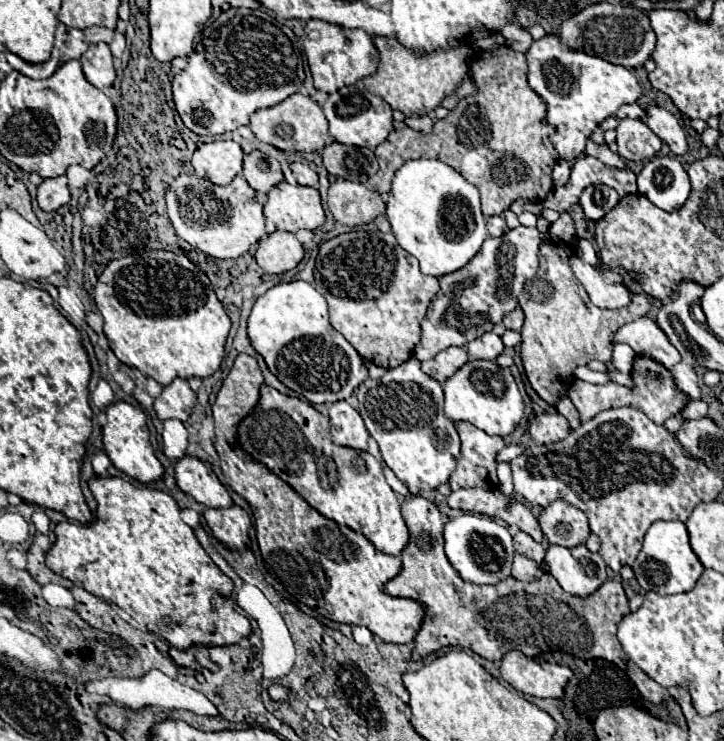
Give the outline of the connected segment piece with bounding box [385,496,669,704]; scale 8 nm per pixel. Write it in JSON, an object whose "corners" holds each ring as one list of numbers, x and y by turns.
{"corners":[[413,496,411,500,403,502,401,512,403,512,403,518,407,522,411,536,409,536,409,544,401,552,403,568,395,578,391,578,385,584,385,592,389,596,413,598,419,604,423,604,423,608,425,608,423,624,415,636,415,648,411,652,413,660,421,660,421,658,429,656,431,652,437,652,439,648,445,648,445,646,471,648,473,652,477,652,479,656,483,656,487,660,501,660,509,650,519,650,527,658,535,658,539,654,559,650,559,652,573,654,577,658,603,658,603,660,615,662,617,666,621,666,621,670,627,672,627,676,631,678,631,682,637,686,637,690,641,692,641,696,645,700,649,700,653,704,661,704,661,702,669,700,667,690,663,686,659,686,655,680,651,680,621,650,621,644,617,640,617,624,623,620,623,616,629,614,629,602,627,602,625,590,619,582,607,580,595,594,585,596,585,598,577,598,577,596,561,590,561,586,557,584,557,580,551,574,543,574,543,578,535,580,535,582,519,582,515,578,509,578,495,586,469,584,469,582,461,580,461,576,457,574,457,570,449,564,449,560,445,556,445,550,443,550,445,520,443,520,439,508,431,500,425,500,423,496]]}

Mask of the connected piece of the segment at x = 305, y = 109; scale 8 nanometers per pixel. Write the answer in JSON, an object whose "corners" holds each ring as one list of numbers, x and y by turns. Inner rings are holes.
{"corners":[[293,94,287,100,271,106,271,108,257,110,251,116,251,130,253,130,255,138,259,138,261,142,271,144,279,150,317,152,335,141,327,132,327,118,325,118,321,106,303,94]]}

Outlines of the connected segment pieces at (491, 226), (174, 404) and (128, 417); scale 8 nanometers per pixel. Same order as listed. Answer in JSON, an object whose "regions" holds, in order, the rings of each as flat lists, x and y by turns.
{"regions":[[[499,214,499,216,491,216,487,218,487,230,491,236,503,236,507,226,505,226,505,216]],[[175,378,169,386,163,388,161,396,155,398,155,412,161,420,189,420,191,410,195,406,197,398,195,392,189,388,189,382,183,378]],[[127,402,111,404,107,408,107,424,103,426,103,446,105,446,105,454,111,458,113,466,119,468,123,474,135,478,137,482,151,484,151,482,157,482,163,478,165,470,153,454,147,420,145,420,145,414,141,408,135,408]]]}

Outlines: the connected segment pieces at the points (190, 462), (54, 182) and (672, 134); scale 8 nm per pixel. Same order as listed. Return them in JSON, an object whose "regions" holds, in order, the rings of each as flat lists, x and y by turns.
{"regions":[[[183,456,175,464,175,480,179,488,205,508,229,508,233,500,219,482,209,462,195,456]],[[67,176,47,178,37,186,37,202,41,210,57,210,69,202,69,188,67,188]],[[649,106,647,108,647,126,671,148,671,152,675,156,683,156,687,154,687,138,685,138,685,130,681,128,681,124,677,122,677,118,659,108,659,106]]]}

